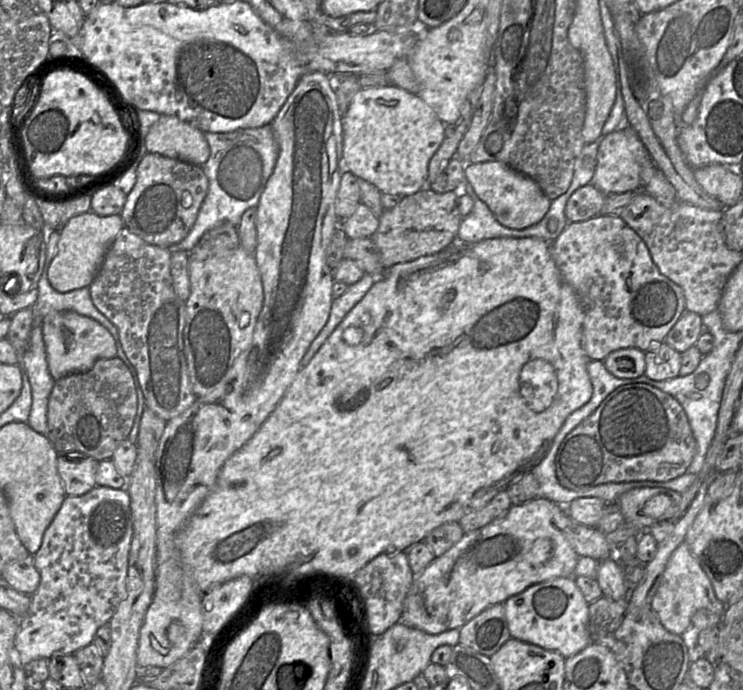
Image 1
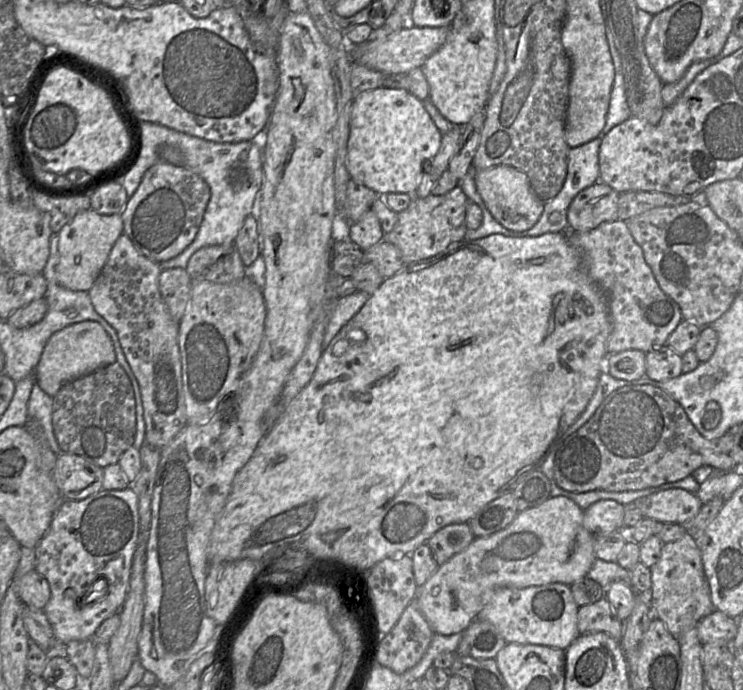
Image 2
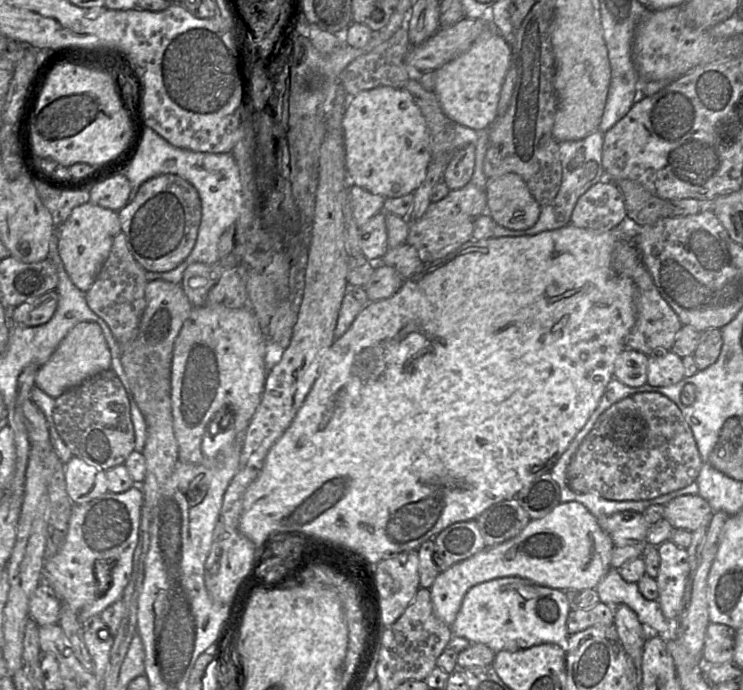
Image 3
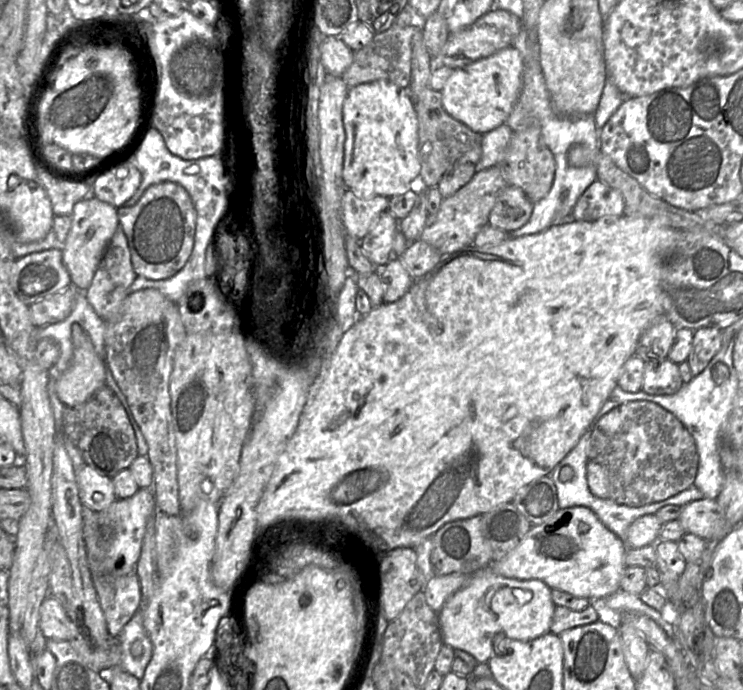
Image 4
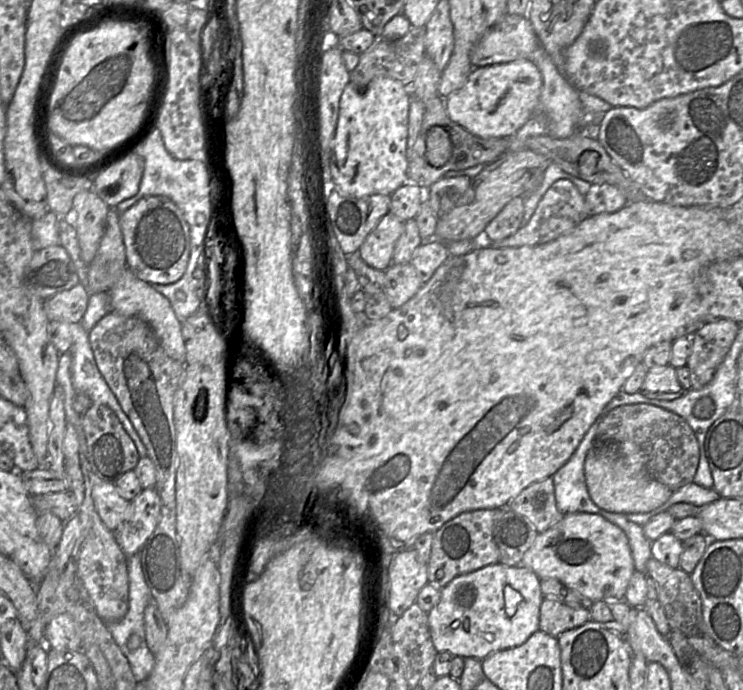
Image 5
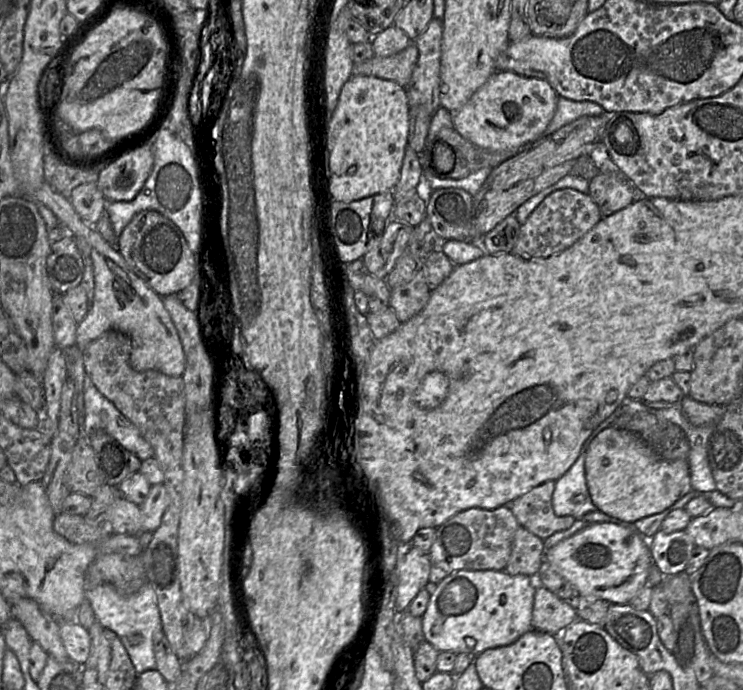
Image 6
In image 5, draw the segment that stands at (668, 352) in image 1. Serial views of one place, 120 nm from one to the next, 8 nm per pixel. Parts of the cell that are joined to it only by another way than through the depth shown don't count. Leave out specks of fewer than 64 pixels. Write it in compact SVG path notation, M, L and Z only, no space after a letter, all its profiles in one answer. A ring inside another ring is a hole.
M669 364L647 370L640 392L650 399L674 400L681 397L686 390L677 378L676 368Z

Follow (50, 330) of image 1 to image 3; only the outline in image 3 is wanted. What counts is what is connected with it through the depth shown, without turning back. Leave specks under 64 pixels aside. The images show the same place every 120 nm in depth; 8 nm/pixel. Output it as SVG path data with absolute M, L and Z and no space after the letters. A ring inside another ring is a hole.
M80 322L60 342L49 360L38 369L35 386L56 399L88 378L111 369L111 353L101 327L94 322Z

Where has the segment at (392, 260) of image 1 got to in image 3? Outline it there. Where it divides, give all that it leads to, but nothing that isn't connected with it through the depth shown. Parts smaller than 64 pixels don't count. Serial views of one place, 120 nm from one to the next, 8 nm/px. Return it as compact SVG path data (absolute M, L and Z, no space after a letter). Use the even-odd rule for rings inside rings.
M471 181L460 189L450 190L441 200L430 203L424 215L409 222L407 244L413 246L424 264L442 260L472 239L477 218L487 212L485 189L478 188Z

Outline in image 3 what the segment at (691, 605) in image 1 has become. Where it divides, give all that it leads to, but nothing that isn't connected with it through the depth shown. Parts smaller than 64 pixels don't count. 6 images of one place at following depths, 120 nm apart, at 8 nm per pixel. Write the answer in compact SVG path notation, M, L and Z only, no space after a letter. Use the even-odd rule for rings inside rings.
M671 540L659 545L658 551L660 568L655 578L659 590L658 602L667 619L678 619L690 574L688 551Z

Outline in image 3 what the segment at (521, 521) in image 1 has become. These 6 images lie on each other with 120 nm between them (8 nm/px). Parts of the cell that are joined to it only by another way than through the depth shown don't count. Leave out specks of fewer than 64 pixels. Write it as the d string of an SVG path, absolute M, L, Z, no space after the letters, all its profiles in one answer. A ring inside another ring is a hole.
M574 501L560 502L545 517L530 519L514 538L486 547L470 558L439 572L429 588L435 614L451 626L470 588L501 577L520 577L561 591L596 588L611 569L614 547L611 537L584 505Z

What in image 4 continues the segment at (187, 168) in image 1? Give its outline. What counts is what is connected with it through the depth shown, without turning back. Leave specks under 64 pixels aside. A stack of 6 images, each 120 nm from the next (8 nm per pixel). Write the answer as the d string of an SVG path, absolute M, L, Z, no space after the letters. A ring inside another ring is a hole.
M170 181L153 184L135 205L117 208L117 215L137 276L150 280L167 279L185 266L194 247L197 212L183 186Z

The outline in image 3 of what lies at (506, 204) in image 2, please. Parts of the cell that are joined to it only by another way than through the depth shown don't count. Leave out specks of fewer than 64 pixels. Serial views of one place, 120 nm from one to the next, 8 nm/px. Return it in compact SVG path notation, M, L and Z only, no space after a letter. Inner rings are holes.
M506 173L488 179L485 193L487 214L499 226L526 230L537 222L541 206L519 175Z

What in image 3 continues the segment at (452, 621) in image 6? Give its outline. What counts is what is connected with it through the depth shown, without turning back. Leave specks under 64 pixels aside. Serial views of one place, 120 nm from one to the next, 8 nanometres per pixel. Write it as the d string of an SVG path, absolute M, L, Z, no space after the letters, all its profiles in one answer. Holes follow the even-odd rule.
M501 577L468 590L450 629L453 636L485 644L495 653L513 640L516 640L517 651L543 643L565 645L569 636L566 621L570 611L564 591L520 577Z

